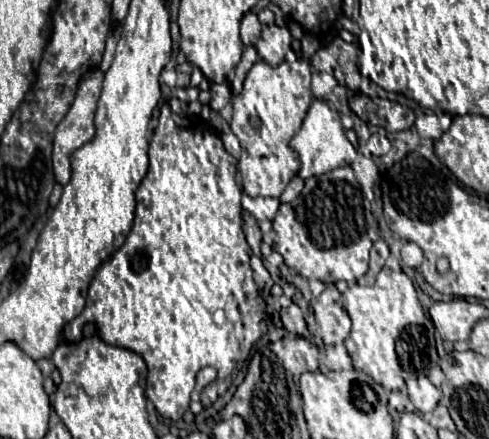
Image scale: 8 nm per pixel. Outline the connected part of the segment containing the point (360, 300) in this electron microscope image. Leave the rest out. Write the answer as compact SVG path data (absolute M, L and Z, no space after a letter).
M383 268L373 286L353 284L343 292L345 310L353 322L351 340L356 351L351 354L353 368L369 374L385 390L401 390L409 374L421 368L433 368L439 362L433 338L433 322L425 316L413 282L403 272Z

